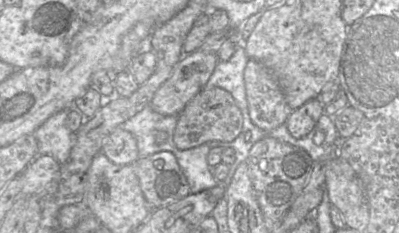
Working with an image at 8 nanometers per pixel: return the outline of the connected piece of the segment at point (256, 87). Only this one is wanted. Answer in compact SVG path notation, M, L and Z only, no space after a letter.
M249 59L244 70L244 85L249 116L255 126L271 131L286 123L293 110L265 65Z

